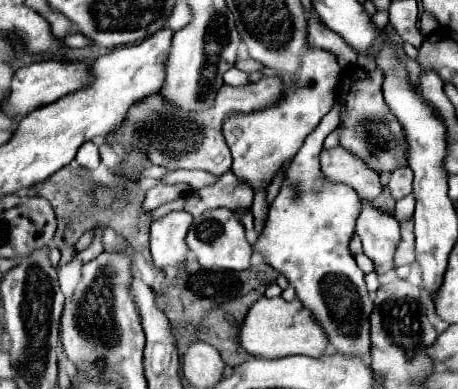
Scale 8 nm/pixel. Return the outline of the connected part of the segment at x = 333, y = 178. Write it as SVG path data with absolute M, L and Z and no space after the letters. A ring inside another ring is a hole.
M341 146L331 150L323 148L319 162L323 176L329 182L351 186L363 204L373 202L381 194L379 174L371 172L371 168L367 168L361 160L357 160L357 156L351 156L351 152L343 150Z

